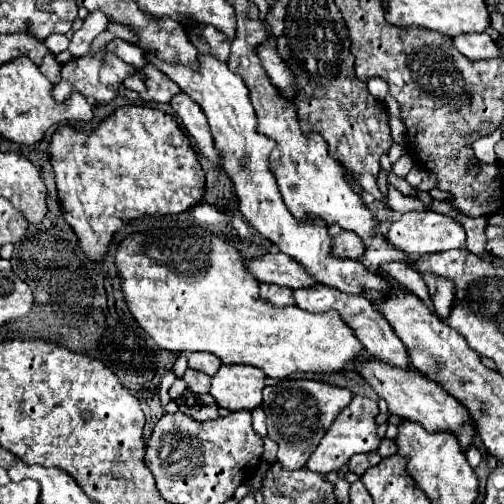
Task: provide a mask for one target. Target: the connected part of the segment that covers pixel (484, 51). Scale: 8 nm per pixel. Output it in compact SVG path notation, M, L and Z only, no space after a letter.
M480 33L480 35L458 35L454 41L454 47L464 53L464 57L480 61L480 59L494 59L494 57L502 57L500 49L496 47L494 39L488 33Z

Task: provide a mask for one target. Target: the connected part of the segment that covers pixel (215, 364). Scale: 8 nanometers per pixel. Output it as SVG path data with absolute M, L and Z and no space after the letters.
M190 353L188 355L188 367L204 371L210 377L216 375L220 365L222 365L222 361L216 355L212 355L212 353Z

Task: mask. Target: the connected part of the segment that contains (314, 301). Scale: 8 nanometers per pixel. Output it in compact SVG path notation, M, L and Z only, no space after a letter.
M322 283L294 291L296 297L296 305L300 309L308 309L312 313L322 313L322 311L330 311L336 305L336 289L326 287Z

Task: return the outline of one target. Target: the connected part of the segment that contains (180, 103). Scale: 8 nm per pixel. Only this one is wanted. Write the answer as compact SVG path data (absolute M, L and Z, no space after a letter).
M184 93L174 95L172 101L170 101L170 105L178 113L178 117L182 119L186 131L196 139L196 145L200 147L200 153L206 159L210 159L218 169L222 169L222 155L216 149L216 145L214 145L208 121L204 119L204 115L200 111L200 105L192 103L192 99L188 99Z

